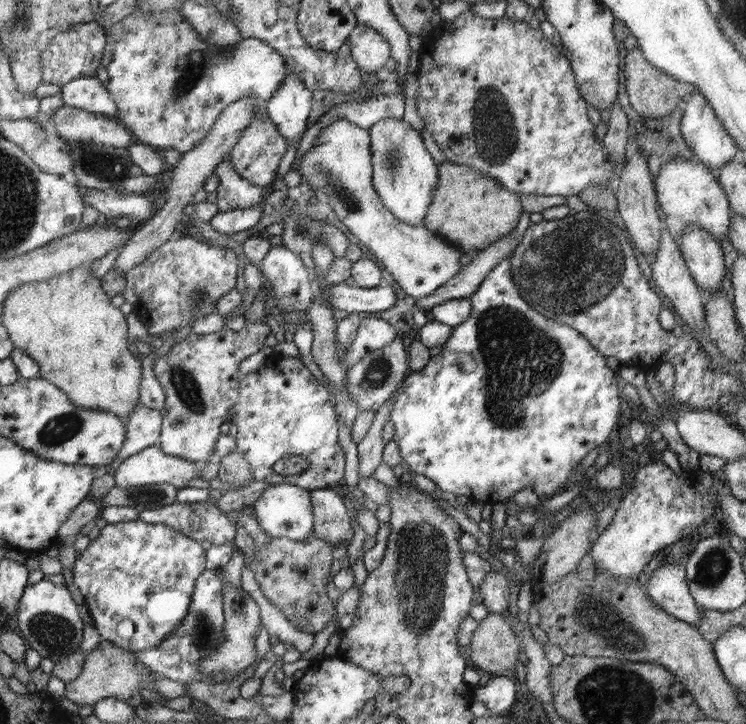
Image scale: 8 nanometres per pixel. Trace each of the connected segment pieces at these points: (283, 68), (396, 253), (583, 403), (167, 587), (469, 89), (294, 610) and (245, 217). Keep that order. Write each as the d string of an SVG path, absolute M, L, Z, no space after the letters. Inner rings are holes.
M136 10L136 12L126 16L122 22L114 24L112 30L107 30L105 33L109 36L109 41L107 42L103 64L99 66L95 77L113 96L117 106L116 118L124 124L124 127L128 128L128 131L132 132L135 140L159 149L162 152L170 148L172 148L172 150L178 150L178 152L181 153L195 149L203 141L203 138L211 133L220 114L223 114L223 110L226 109L228 105L234 104L242 97L256 97L266 102L270 97L274 96L279 86L286 80L287 74L290 73L290 68L287 66L287 60L284 59L284 56L280 55L270 44L263 42L262 39L244 38L244 40L240 40L240 42L236 44L236 48L232 48L232 54L222 54L218 46L212 46L212 44L204 42L195 31L195 28L183 18L180 12L176 12L176 10L168 10L168 12L164 12L164 14L154 14L154 16L146 16L146 12L142 14L140 10Z
M347 119L336 120L322 128L313 146L302 156L297 170L301 181L305 180L311 186L315 197L328 203L346 228L376 256L380 266L384 266L408 296L416 300L430 297L436 289L460 274L463 254L457 246L428 230L426 225L410 226L384 206L373 185L372 156L368 130Z
M510 254L497 265L469 298L472 309L470 316L461 325L452 329L451 337L444 343L442 351L431 356L422 370L412 371L412 374L405 378L404 384L396 389L395 404L389 414L389 420L394 424L393 440L397 442L403 465L412 475L426 476L434 481L442 492L454 494L456 497L464 495L470 501L491 505L510 499L528 486L538 496L554 496L554 492L568 480L570 470L578 466L582 456L586 456L590 450L600 446L614 430L620 418L620 393L622 392L621 388L618 388L618 376L614 368L606 366L604 355L600 354L587 338L566 324L546 318L523 298L512 275ZM468 356L476 362L476 368L472 372L464 372L458 367L458 364L462 364L462 360L468 362Z
M138 519L104 526L100 536L92 540L86 550L78 553L72 572L74 586L82 593L101 639L138 653L162 644L186 620L195 585L198 584L196 578L206 567L207 556L204 556L204 548L198 541L172 527Z
M468 10L454 21L446 22L445 20L442 21L438 27L432 29L429 32L429 36L423 37L423 42L421 49L418 51L418 69L416 74L418 77L418 96L416 97L417 100L417 113L419 114L420 118L424 120L426 130L432 134L432 137L437 142L437 145L441 148L443 153L446 155L446 162L456 163L458 165L466 165L471 166L474 170L478 170L490 178L496 179L496 182L503 184L507 187L510 191L515 191L519 195L542 195L542 196L553 196L553 197L560 197L560 196L577 196L577 194L584 190L584 188L588 188L588 186L595 186L602 185L603 187L614 188L615 186L608 186L610 184L610 180L614 180L614 174L612 174L612 166L614 166L614 161L608 156L606 149L602 146L602 142L598 142L596 140L596 136L594 136L594 124L588 120L588 116L586 116L586 100L584 100L581 90L578 87L578 82L574 82L574 70L570 70L570 60L568 60L567 56L564 56L544 34L542 34L542 30L538 28L530 28L526 22L519 22L518 20L510 19L510 18L498 18L498 19L486 19L480 16L474 15L472 11Z
M312 531L308 538L300 542L272 537L270 544L256 545L254 558L244 554L243 559L244 566L253 572L264 597L278 607L298 630L315 635L328 626L336 612L334 602L326 594L332 568L332 550L334 546L316 538Z
M261 206L236 209L228 212L218 211L210 220L210 226L222 234L237 234L255 226L262 214Z

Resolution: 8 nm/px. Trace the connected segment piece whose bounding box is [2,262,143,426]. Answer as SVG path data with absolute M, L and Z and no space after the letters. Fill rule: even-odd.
M94 262L84 263L84 265L76 267L76 270L59 274L58 276L52 277L50 280L32 282L31 284L22 285L20 288L16 288L16 290L13 290L7 296L7 300L4 301L2 324L6 327L10 340L12 340L14 346L23 350L28 356L31 356L36 361L36 364L39 366L40 378L47 379L48 382L55 383L60 390L66 391L68 398L70 398L71 402L75 403L76 406L85 408L86 410L111 411L112 414L118 415L127 426L129 417L135 412L135 406L141 404L139 390L142 384L143 374L142 360L138 360L138 358L130 352L128 342L126 342L126 338L128 338L128 328L126 328L124 314L122 314L118 308L114 308L114 306L110 304L110 295L103 289L102 280L91 276L92 264L94 264Z

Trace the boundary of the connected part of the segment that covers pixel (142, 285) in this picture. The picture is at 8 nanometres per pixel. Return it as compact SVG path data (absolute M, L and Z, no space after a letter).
M181 236L178 240L166 241L144 263L125 273L123 297L145 320L150 334L160 337L175 328L185 337L198 317L214 312L214 302L234 290L236 270L238 260L234 249Z

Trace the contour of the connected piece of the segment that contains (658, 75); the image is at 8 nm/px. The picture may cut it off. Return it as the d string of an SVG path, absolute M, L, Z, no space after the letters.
M640 48L628 51L626 60L624 60L623 77L625 78L625 88L631 107L646 119L663 118L672 114L674 108L678 106L678 102L682 100L682 96L696 90L696 86L693 84L680 82L679 79L672 78L671 75L664 74L662 70L652 66L644 58L643 51Z

